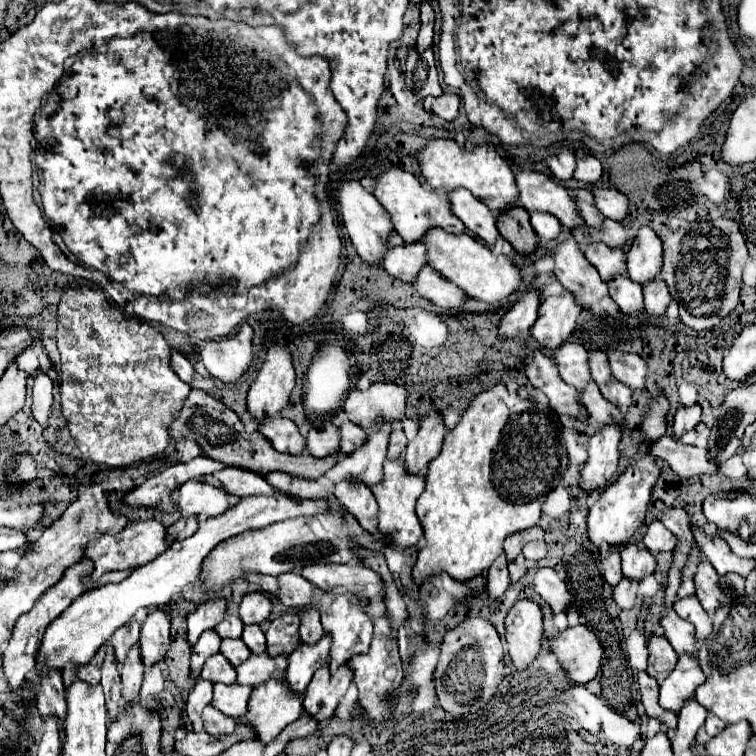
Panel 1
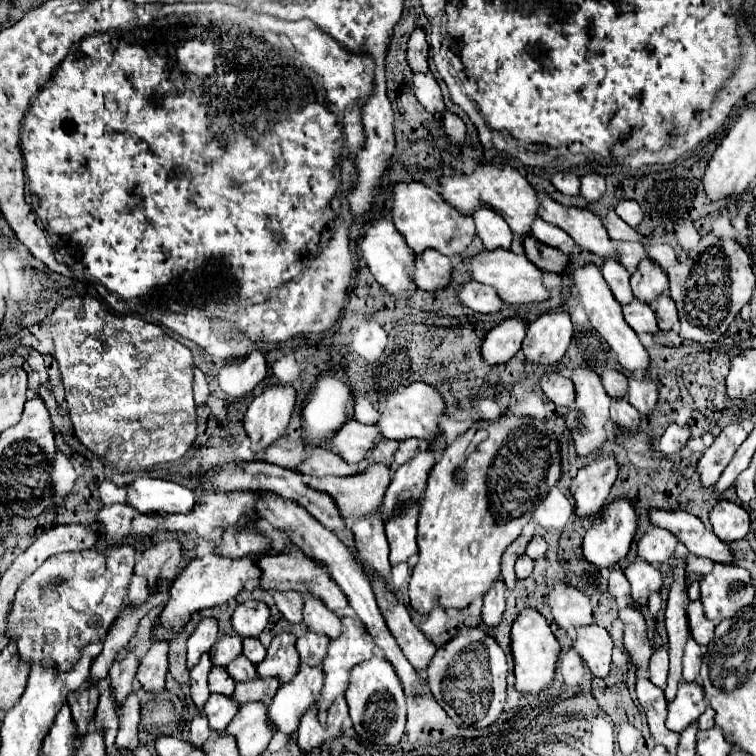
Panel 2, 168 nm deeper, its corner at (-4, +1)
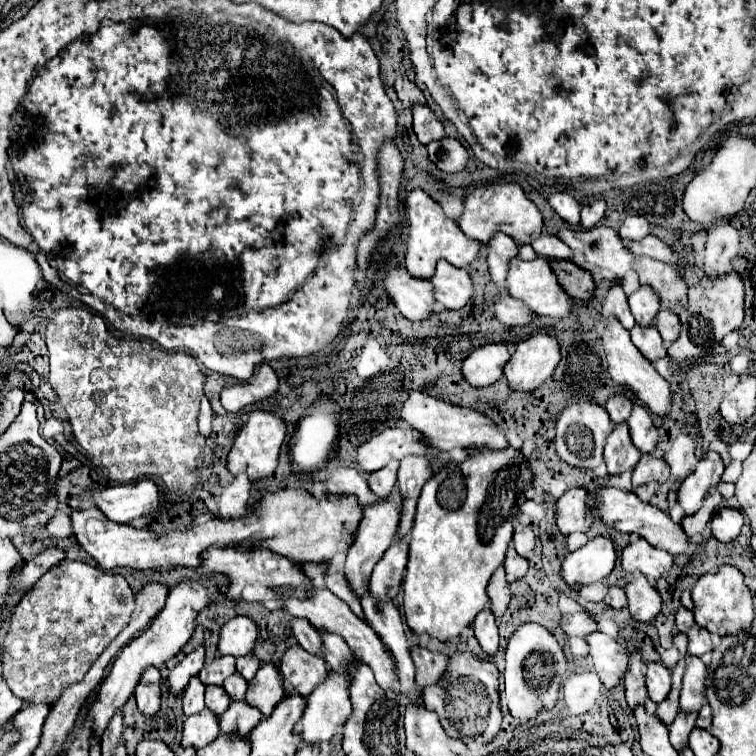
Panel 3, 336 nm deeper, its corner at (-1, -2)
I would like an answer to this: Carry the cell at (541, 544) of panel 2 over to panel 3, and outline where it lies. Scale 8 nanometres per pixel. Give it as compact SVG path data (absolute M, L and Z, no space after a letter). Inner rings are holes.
M515 523L513 541L511 543L513 543L513 547L515 547L515 551L519 555L529 557L533 553L533 547L535 547L535 533L529 527L525 527L521 523Z

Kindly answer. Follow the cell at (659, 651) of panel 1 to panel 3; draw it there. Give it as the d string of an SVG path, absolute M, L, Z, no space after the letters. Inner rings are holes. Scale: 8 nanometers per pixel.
M661 663L647 665L647 691L653 703L661 703L671 691L671 671Z

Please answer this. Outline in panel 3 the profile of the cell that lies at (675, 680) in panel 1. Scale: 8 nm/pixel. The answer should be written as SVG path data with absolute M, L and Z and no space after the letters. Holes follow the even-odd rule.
M679 713L677 719L669 725L669 739L677 751L683 751L687 747L689 733L693 731L695 721L697 721L697 713Z

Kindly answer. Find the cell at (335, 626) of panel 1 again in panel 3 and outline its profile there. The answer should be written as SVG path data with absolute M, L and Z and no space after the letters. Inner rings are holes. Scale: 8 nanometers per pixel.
M331 673L325 685L319 685L307 699L307 709L297 721L295 731L309 745L319 745L329 741L337 727L341 727L351 715L349 701L351 681L345 675Z

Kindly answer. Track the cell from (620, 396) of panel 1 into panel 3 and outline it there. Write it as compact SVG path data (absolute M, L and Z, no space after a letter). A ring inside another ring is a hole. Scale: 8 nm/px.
M615 425L613 433L607 437L605 445L605 463L607 473L621 475L625 471L633 471L633 467L639 463L641 453L635 449L627 425Z

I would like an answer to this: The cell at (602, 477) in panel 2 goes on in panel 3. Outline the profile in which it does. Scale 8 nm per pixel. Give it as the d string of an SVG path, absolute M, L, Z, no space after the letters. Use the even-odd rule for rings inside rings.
M573 487L567 489L557 501L557 529L563 535L575 531L585 533L593 523L591 513L587 513L587 501L583 501L583 493L587 493L587 489Z

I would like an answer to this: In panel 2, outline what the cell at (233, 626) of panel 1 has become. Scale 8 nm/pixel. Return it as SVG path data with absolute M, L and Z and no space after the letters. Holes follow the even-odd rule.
M224 634L210 650L214 666L228 666L242 652L242 638L236 634Z

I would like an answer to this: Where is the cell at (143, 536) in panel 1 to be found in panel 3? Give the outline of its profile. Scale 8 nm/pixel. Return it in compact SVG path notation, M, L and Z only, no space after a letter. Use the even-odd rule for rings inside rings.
M61 561L23 595L11 615L9 633L1 657L1 669L9 689L23 701L55 705L61 693L67 687L79 683L95 663L95 659L121 633L121 629L129 623L133 609L135 595L121 575L105 573L83 561Z

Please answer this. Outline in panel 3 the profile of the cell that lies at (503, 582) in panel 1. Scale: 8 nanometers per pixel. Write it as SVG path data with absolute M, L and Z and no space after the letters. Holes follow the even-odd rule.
M489 609L481 611L475 617L473 631L475 631L475 637L477 637L479 645L481 645L481 649L487 655L495 655L497 649L499 649L499 631L497 631L497 625L495 625L495 617L493 617L493 613Z

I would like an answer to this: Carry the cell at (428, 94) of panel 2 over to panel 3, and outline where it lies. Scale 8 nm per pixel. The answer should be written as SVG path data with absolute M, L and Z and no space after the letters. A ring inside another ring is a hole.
M417 105L413 109L413 131L421 145L429 145L445 137L443 123L433 115L433 111L427 105Z

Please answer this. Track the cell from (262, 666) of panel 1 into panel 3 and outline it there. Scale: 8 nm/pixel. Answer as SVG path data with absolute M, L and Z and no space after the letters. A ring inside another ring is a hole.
M235 701L219 717L219 729L225 735L235 731L239 737L247 737L259 721L261 721L261 713L257 709L251 709L251 705L247 705L245 701L239 703Z

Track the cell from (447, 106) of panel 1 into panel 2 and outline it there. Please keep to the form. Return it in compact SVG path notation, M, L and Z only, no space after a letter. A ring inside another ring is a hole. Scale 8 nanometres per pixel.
M442 112L442 120L444 120L444 126L446 126L446 134L450 136L450 140L454 144L462 144L464 140L464 134L466 134L466 126L464 122L460 120L460 116L456 116L454 112Z

